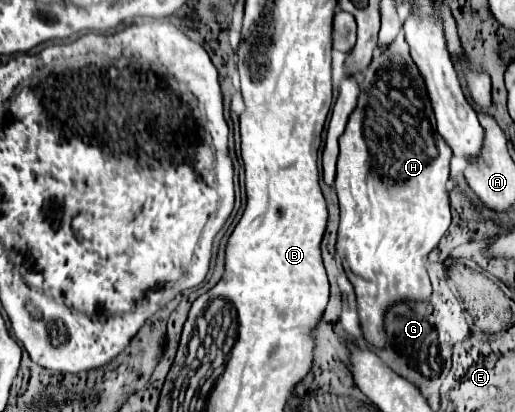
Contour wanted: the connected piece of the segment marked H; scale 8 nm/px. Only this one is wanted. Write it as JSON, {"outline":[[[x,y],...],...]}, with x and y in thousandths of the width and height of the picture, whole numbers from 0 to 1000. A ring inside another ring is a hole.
{"outline":[[[777,85],[757,109],[750,109],[746,119],[730,114],[730,133],[726,133],[722,153],[711,163],[707,192],[699,201],[699,235],[695,235],[691,265],[676,284],[672,318],[660,333],[660,376],[656,376],[656,400],[652,400],[656,415],[652,415],[652,444],[649,444],[652,468],[656,468],[656,488],[660,488],[660,556],[656,556],[652,609],[664,624],[664,648],[668,648],[672,667],[676,667],[676,677],[687,692],[687,706],[691,706],[691,750],[695,750],[695,765],[699,765],[703,808],[726,842],[753,837],[753,823],[746,818],[746,803],[742,803],[742,779],[746,779],[746,760],[753,750],[753,735],[769,735],[773,726],[831,726],[835,711],[839,711],[835,677],[831,677],[831,663],[827,663],[827,624],[850,595],[850,585],[858,580],[858,570],[866,566],[866,556],[874,546],[874,483],[870,483],[874,381],[878,381],[878,362],[870,357],[862,333],[847,318],[847,289],[843,289],[843,269],[839,269],[831,226],[827,226],[823,187],[816,182],[808,153],[796,138],[796,119],[792,119],[788,95]]]}

